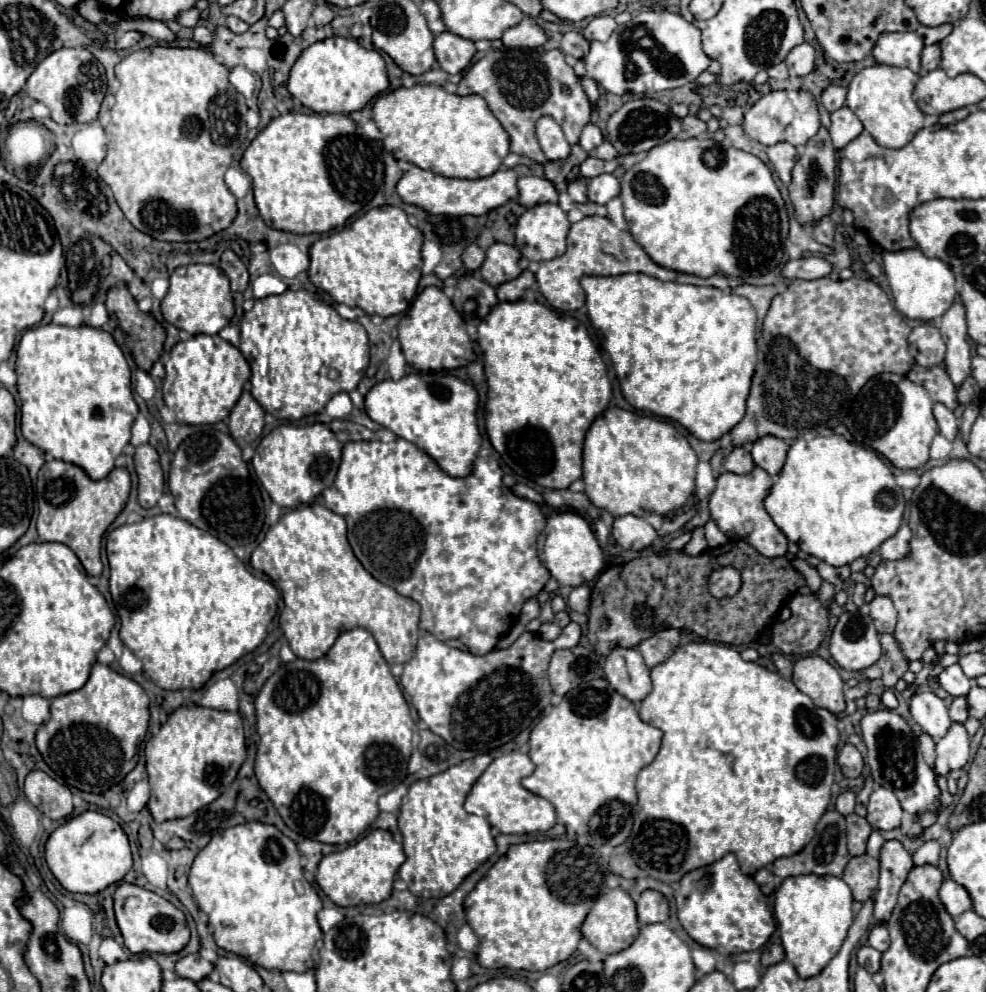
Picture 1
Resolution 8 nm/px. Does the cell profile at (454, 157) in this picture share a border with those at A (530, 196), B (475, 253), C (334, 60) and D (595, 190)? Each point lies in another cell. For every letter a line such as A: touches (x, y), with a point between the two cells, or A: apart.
A: apart
B: apart
C: touches (378, 94)
D: apart

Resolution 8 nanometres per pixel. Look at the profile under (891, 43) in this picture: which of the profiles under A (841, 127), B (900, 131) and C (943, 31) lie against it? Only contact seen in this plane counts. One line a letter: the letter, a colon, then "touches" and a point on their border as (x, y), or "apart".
A: apart
B: touches (898, 66)
C: touches (921, 36)

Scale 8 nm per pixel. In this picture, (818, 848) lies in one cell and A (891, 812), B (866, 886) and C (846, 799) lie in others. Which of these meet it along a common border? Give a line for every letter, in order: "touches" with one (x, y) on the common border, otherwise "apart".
A: apart
B: touches (846, 866)
C: touches (838, 812)

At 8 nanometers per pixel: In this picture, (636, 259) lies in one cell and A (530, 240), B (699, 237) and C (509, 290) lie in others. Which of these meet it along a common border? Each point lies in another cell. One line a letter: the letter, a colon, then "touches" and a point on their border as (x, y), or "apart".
A: touches (559, 255)
B: touches (650, 256)
C: touches (534, 277)

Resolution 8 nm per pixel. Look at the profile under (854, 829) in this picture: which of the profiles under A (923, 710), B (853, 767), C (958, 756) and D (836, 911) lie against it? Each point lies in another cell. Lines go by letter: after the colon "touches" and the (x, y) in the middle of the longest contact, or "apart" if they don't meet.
A: apart
B: apart
C: apart
D: apart

